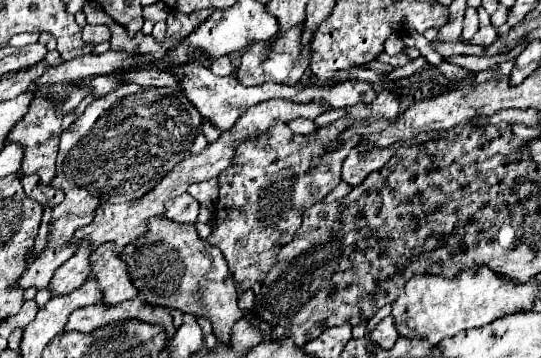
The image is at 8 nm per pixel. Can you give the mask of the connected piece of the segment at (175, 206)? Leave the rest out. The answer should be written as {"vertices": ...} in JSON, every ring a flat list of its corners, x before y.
{"vertices":[[186,192,174,200,170,200,166,204,166,218,174,218,178,222,186,222,186,224,194,224,196,216,198,216,198,202]]}

